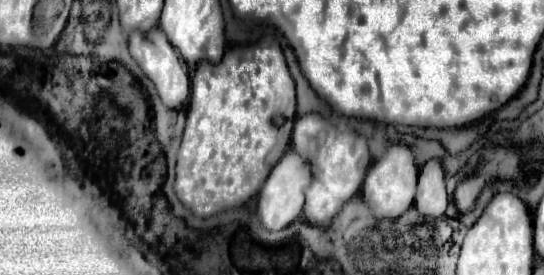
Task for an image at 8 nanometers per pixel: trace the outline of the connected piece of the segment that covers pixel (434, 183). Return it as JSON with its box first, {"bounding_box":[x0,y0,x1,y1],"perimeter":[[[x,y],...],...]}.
{"bounding_box":[415,158,447,218],"perimeter":[[[439,158],[429,160],[419,172],[415,206],[425,216],[439,218],[447,208],[447,190],[445,190],[445,172]]]}

